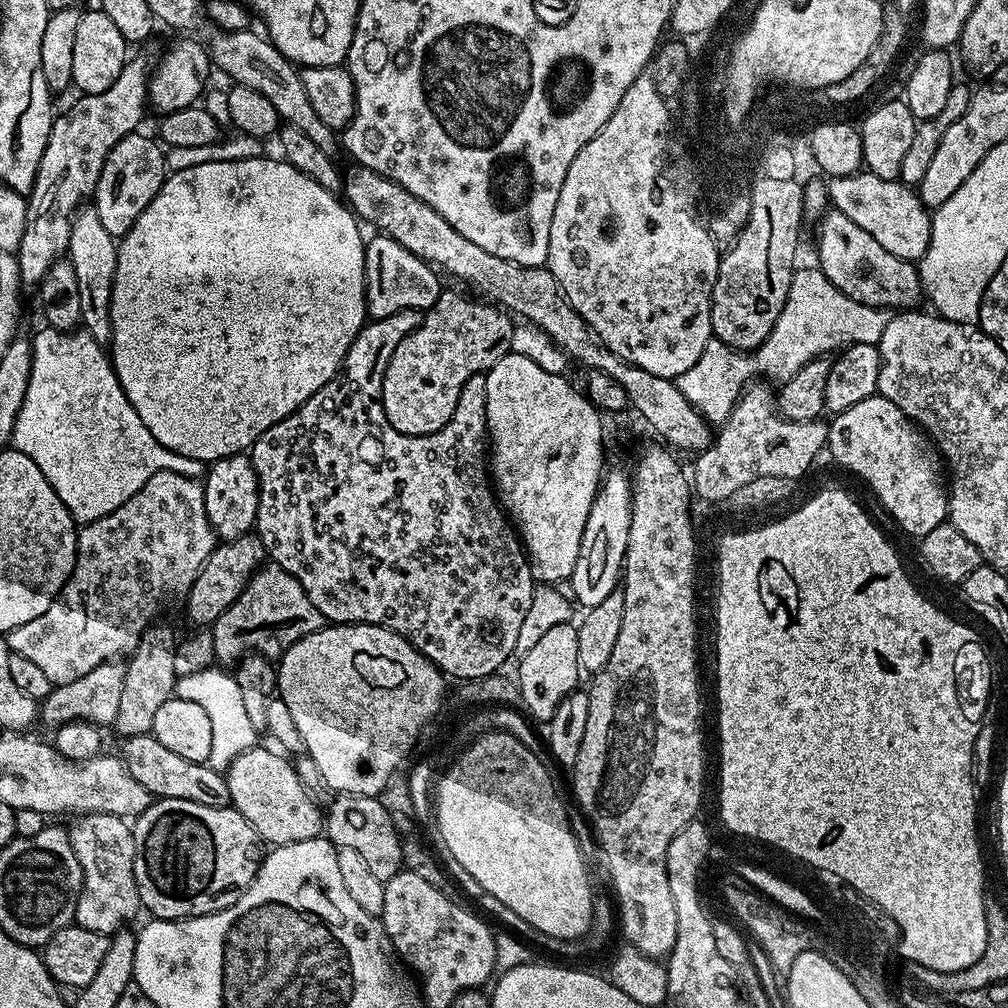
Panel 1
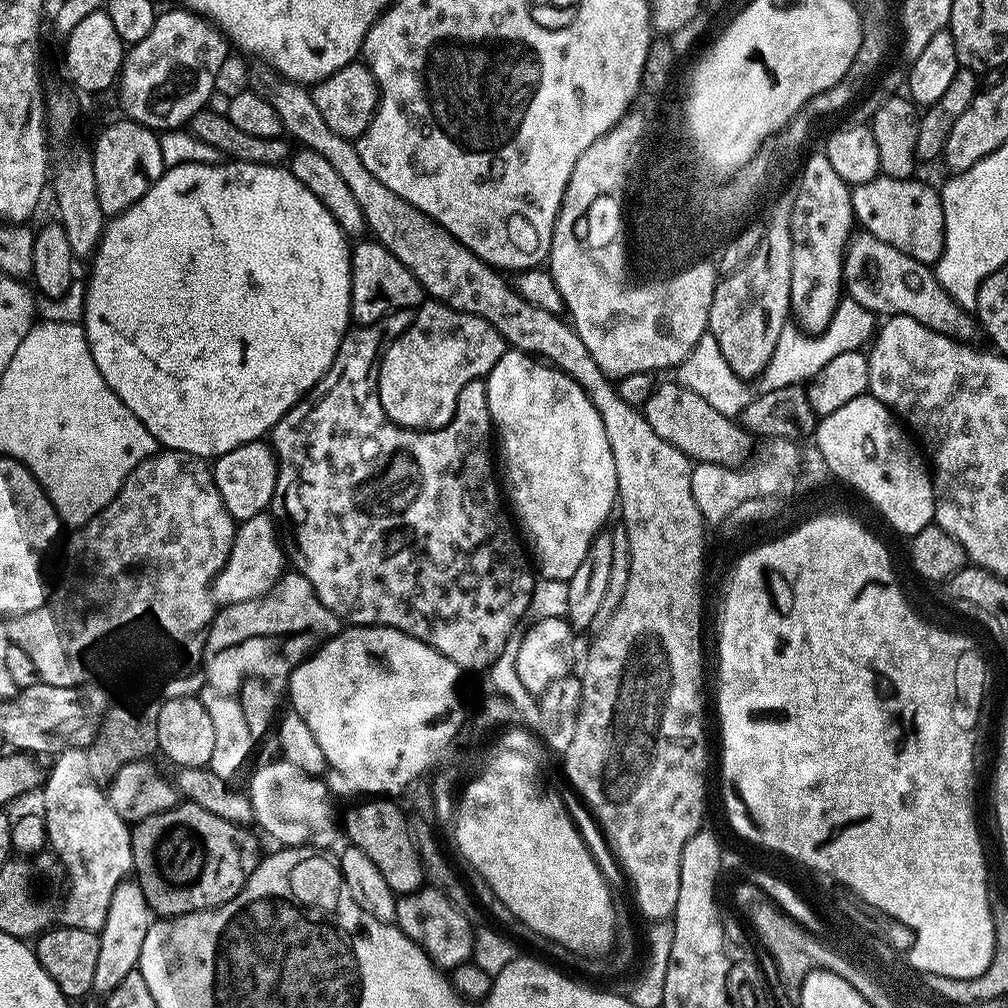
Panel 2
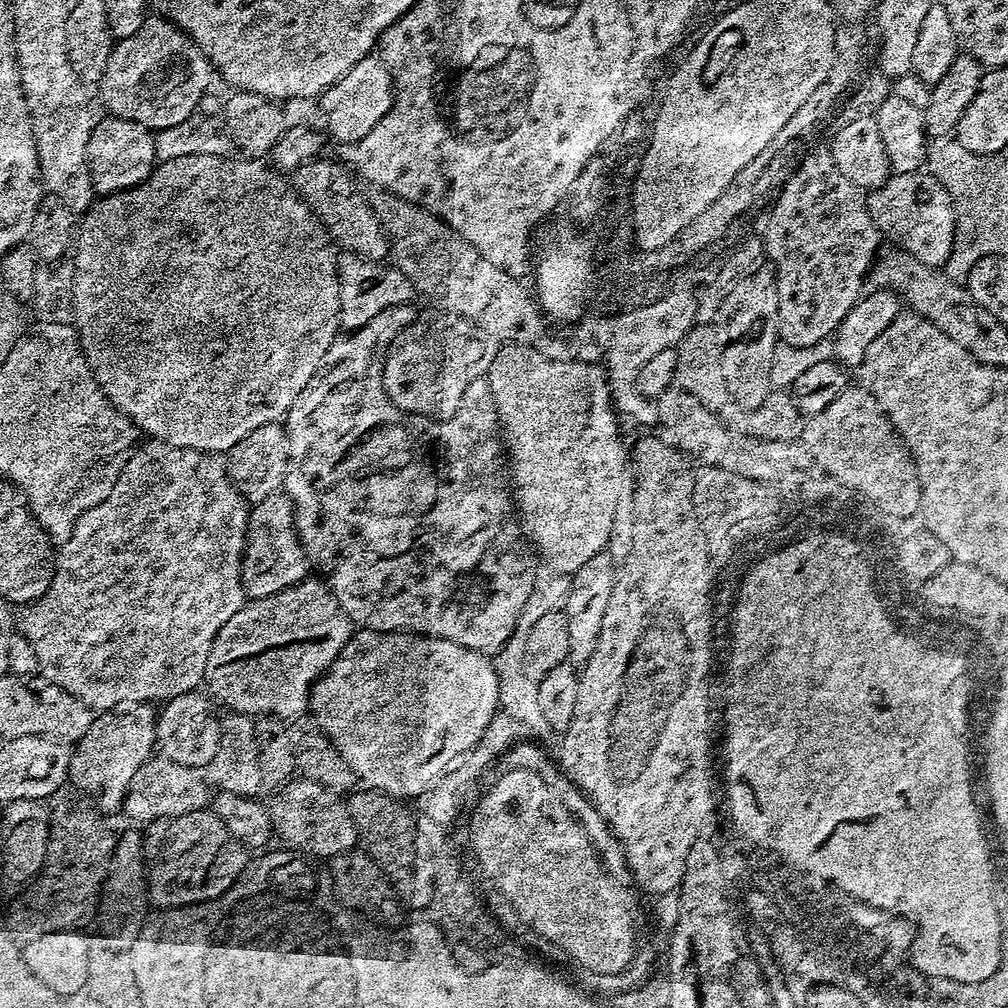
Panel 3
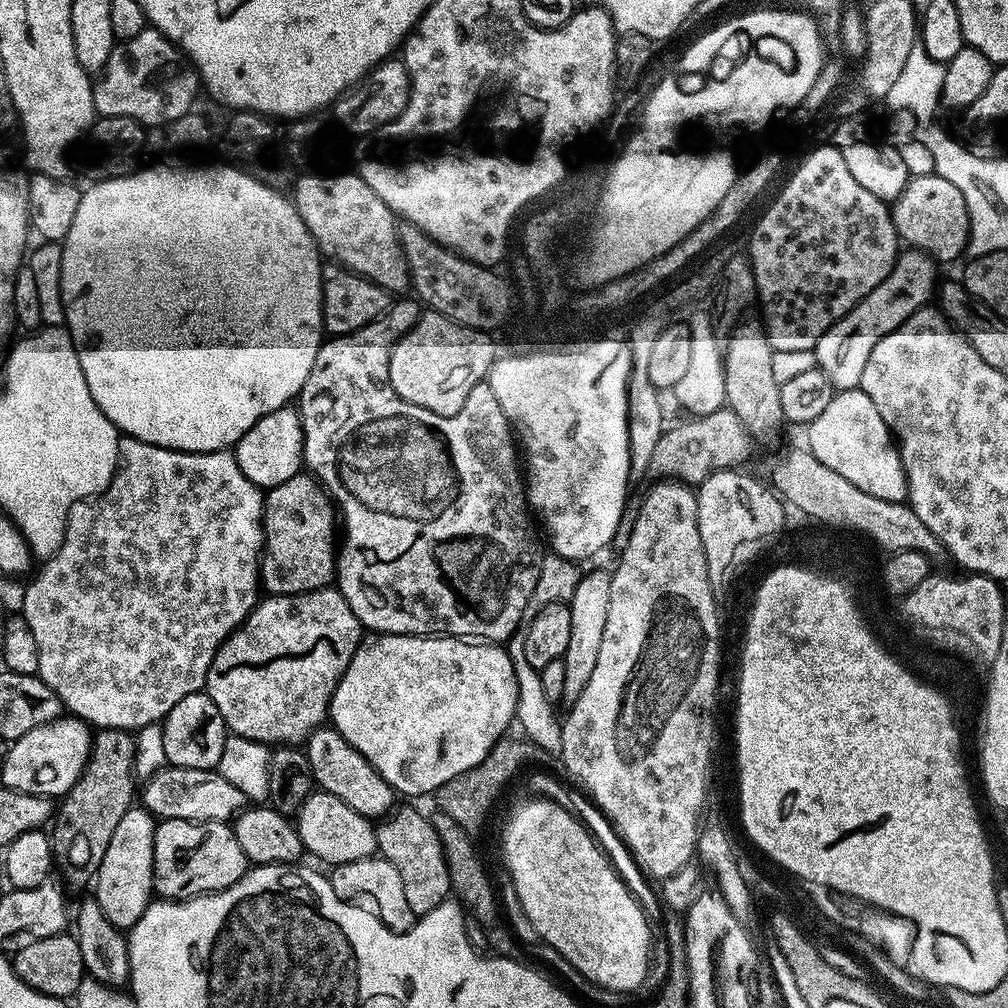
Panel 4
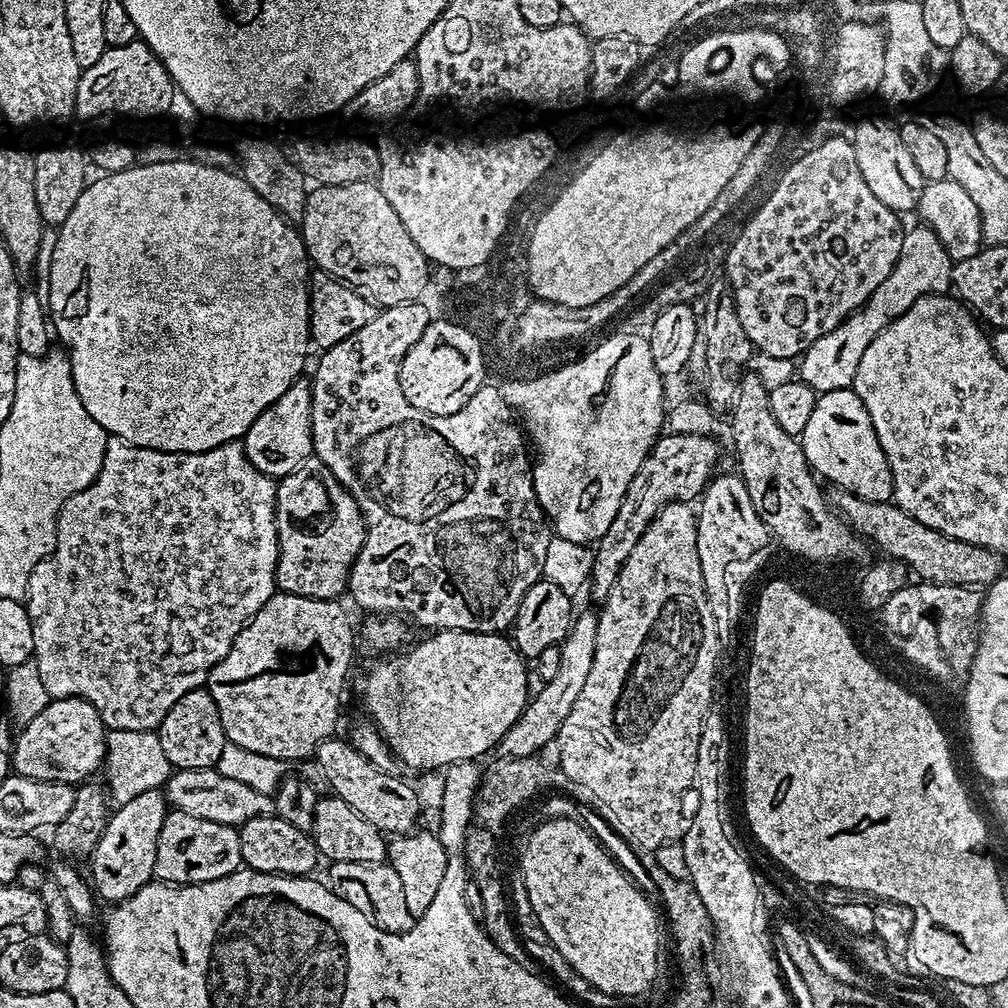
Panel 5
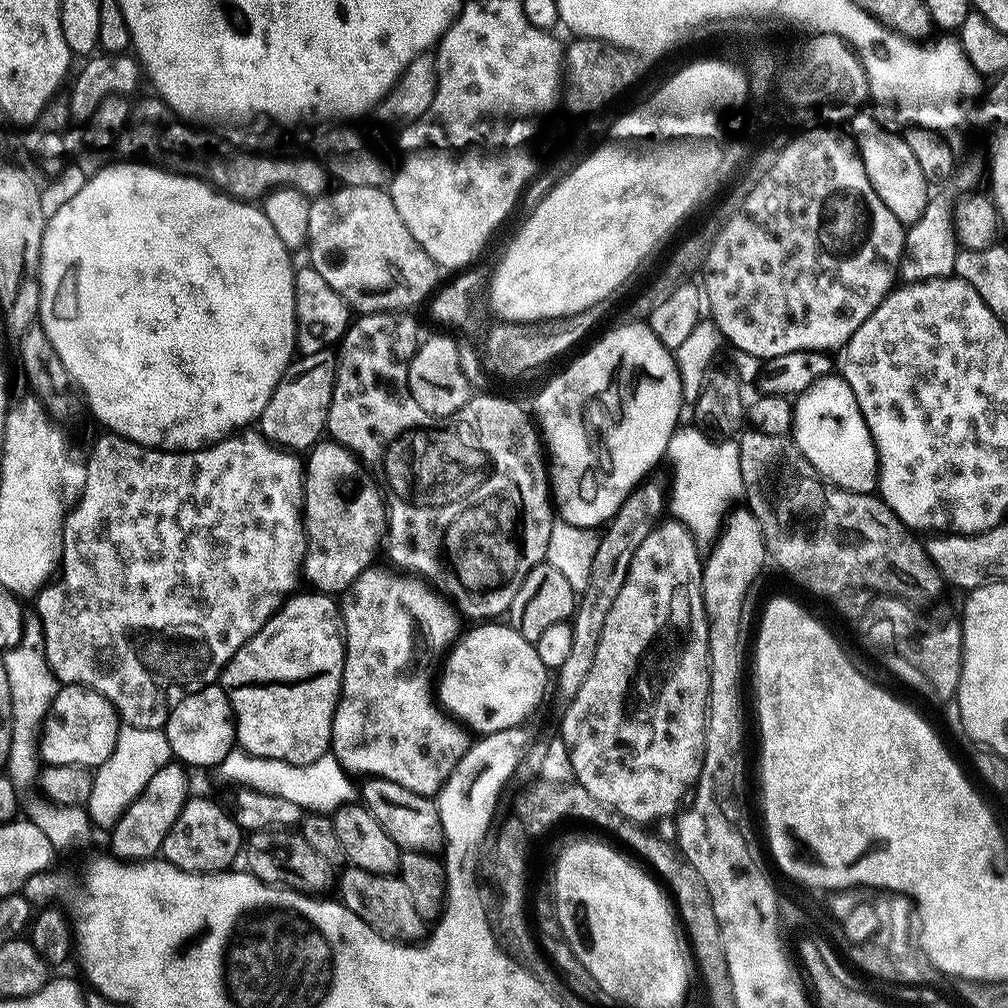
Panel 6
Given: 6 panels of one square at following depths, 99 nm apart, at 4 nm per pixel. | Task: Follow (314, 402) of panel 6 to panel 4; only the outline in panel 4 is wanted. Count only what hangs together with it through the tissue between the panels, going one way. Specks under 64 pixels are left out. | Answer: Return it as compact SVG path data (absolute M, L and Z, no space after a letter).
M285 406L266 414L234 445L234 455L242 474L250 478L257 488L267 490L294 478L301 471L304 464L304 431L300 425L300 413L295 407Z

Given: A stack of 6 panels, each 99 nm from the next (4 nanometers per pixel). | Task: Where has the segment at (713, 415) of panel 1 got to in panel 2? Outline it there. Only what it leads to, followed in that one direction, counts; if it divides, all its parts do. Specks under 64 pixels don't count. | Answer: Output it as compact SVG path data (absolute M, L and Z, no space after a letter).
M847 298L841 299L828 325L818 333L809 334L792 322L785 324L782 334L778 334L778 346L774 346L774 354L764 375L759 377L759 391L763 393L795 384L803 385L814 374L818 374L818 370L822 370L822 366L826 366L830 358L838 358L838 354L846 354L846 350L863 349L873 339L877 328L877 313L866 310L858 306L858 302Z

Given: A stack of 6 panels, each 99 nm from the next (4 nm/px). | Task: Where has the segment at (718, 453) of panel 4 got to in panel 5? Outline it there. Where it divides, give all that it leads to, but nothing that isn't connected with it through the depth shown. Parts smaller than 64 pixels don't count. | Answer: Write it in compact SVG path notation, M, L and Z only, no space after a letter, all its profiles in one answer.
M702 434L661 435L648 456L643 460L637 474L627 487L622 504L606 534L596 542L593 555L593 573L613 575L630 556L639 538L649 528L650 522L666 504L699 497L704 490L715 460L715 444Z

